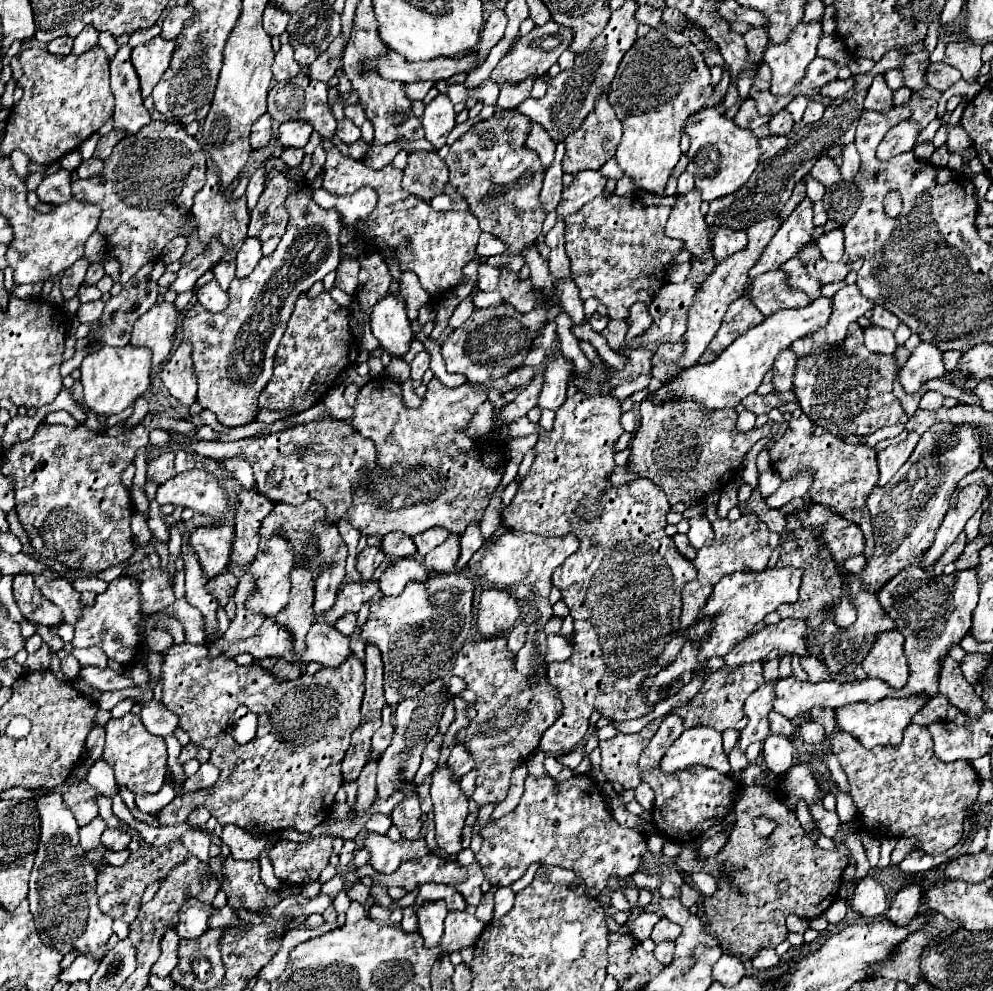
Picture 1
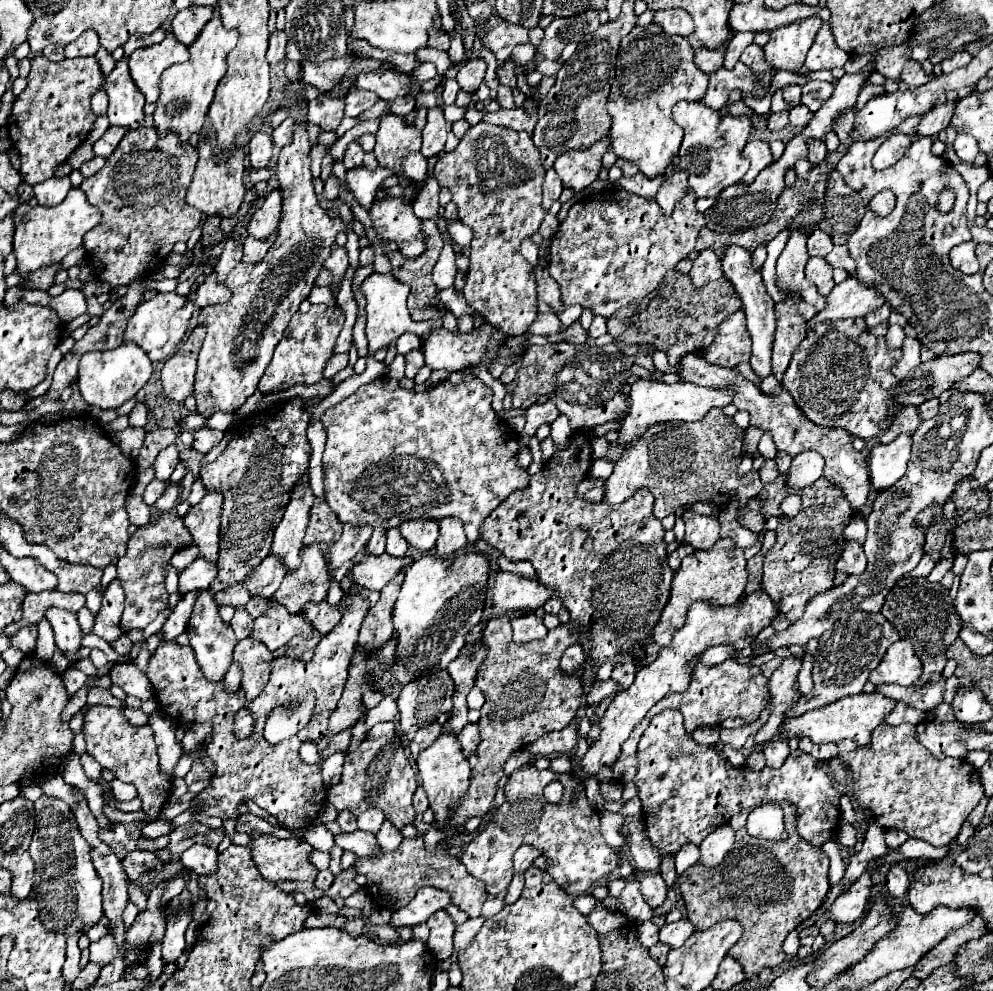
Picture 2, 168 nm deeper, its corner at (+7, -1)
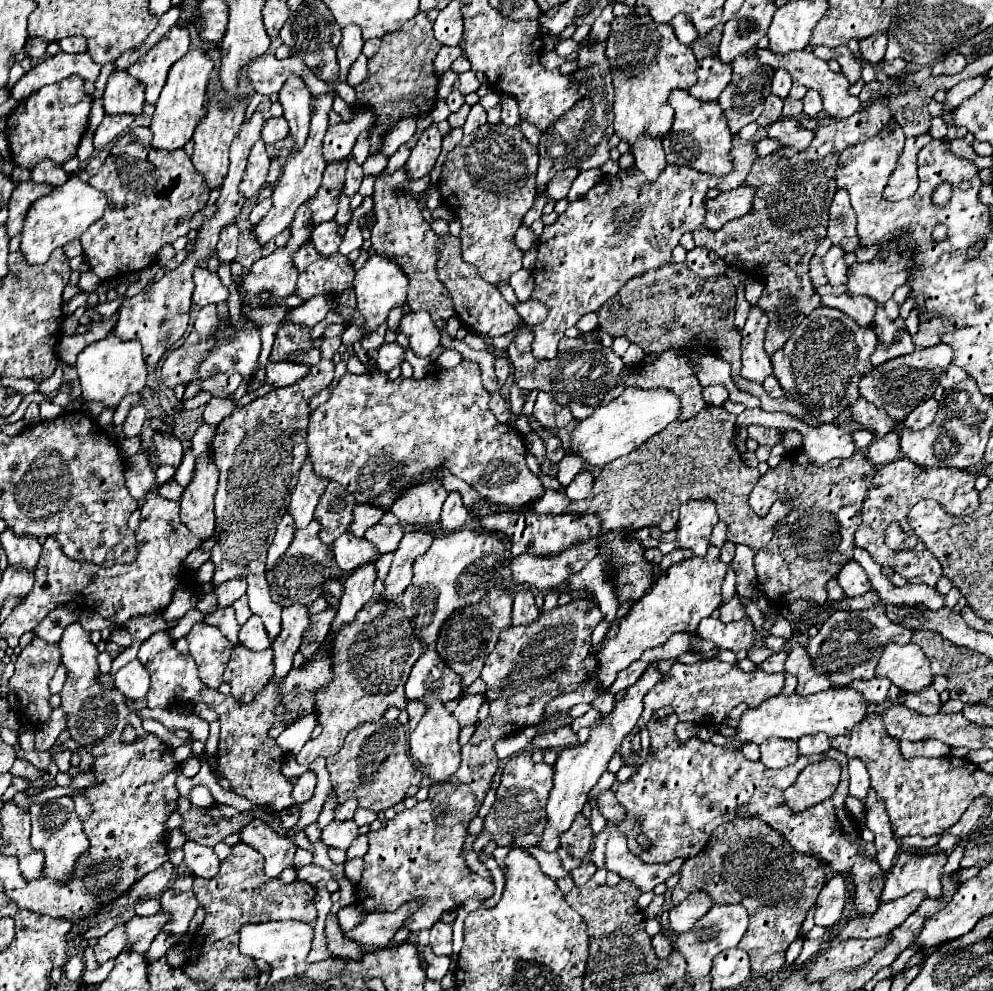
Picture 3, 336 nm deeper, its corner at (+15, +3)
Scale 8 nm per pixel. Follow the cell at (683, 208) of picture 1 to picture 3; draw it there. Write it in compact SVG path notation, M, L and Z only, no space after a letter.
M640 136L636 144L632 146L632 154L636 158L636 168L648 178L650 184L654 184L660 176L660 172L666 168L666 154L662 148L662 142L650 136Z

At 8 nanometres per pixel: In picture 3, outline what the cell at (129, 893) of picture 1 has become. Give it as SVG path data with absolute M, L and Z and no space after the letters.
M212 804L208 808L190 808L182 814L182 834L186 840L194 840L204 846L214 846L222 842L228 834L240 832L252 816L238 812L236 808L224 804Z

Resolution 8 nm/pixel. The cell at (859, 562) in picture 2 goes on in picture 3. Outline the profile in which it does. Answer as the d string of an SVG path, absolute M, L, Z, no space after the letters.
M848 560L848 564L844 564L844 568L838 574L838 584L842 586L844 594L850 598L866 594L868 590L872 590L864 568L856 560Z

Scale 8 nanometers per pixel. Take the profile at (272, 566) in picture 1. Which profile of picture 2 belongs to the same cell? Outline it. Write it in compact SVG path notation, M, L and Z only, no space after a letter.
M296 486L292 492L292 500L286 506L284 518L274 532L274 544L270 554L276 554L284 560L288 570L300 564L300 550L304 548L304 536L308 528L310 508L314 504L314 492L310 486Z

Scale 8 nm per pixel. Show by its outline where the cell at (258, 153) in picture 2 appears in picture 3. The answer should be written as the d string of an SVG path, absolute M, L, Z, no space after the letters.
M256 140L256 144L252 146L252 152L248 156L248 166L246 166L246 176L240 184L240 192L244 194L244 198L256 198L260 188L266 184L266 174L268 174L268 166L270 166L270 158L264 150L264 140Z

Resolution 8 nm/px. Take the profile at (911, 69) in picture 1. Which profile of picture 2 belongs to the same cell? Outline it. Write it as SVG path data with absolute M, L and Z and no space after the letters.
M898 44L898 46L888 46L880 48L874 56L874 70L880 72L886 78L894 78L896 82L900 80L900 72L904 64L908 62L908 46Z

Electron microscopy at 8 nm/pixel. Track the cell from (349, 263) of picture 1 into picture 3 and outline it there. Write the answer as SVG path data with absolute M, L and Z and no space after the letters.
M324 222L318 224L312 232L312 246L316 248L316 252L320 252L320 256L332 256L338 252L342 238L336 232L336 222Z

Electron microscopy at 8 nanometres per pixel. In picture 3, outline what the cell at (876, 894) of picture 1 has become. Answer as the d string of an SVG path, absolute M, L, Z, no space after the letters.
M832 876L818 894L818 908L814 916L816 926L830 928L838 924L844 912L844 900L846 900L846 880L844 876Z

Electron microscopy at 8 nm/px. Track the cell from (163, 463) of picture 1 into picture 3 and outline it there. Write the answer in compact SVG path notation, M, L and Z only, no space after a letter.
M154 434L154 444L156 444L156 454L160 464L168 464L178 468L182 462L182 444L180 440L164 434Z

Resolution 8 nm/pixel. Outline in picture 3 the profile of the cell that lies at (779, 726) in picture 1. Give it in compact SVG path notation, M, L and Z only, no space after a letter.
M876 606L870 610L838 610L834 612L818 630L818 634L808 642L808 656L818 674L828 676L832 688L848 686L852 680L872 680L874 668L878 664L880 652L886 644L908 644L912 638L910 628L902 624L894 624L886 616L884 606Z

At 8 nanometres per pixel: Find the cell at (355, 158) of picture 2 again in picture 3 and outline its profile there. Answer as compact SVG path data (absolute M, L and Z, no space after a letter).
M348 156L348 172L346 172L346 180L344 180L344 192L348 196L352 196L358 188L360 188L360 182L362 182L362 168L356 164L354 156Z

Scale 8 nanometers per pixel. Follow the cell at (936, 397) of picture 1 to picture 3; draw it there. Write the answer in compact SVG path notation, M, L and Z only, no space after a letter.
M930 398L930 400L926 400L924 404L920 404L918 408L912 410L912 412L906 416L904 424L906 424L908 428L912 428L912 430L922 430L922 428L926 428L926 426L934 420L936 410L938 410L938 402L936 402L934 398Z

